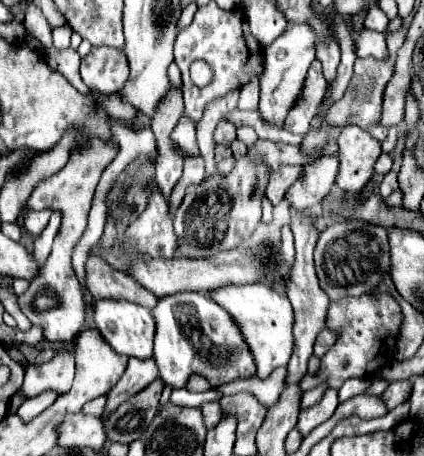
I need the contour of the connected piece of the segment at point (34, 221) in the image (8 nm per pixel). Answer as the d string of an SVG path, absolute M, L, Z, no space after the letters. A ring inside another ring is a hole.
M41 210L41 212L27 212L25 214L25 230L33 236L39 236L45 230L45 224L49 222L51 210Z

